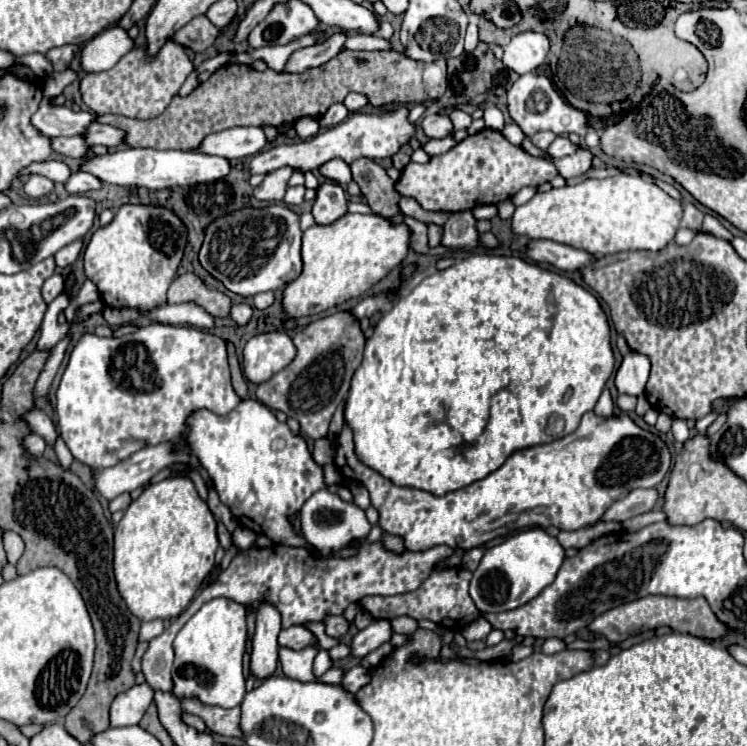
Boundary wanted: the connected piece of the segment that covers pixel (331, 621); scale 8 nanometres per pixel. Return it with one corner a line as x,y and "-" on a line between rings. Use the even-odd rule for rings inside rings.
325,617
323,625
325,625
325,633
329,637
341,637
341,635
347,633
345,617

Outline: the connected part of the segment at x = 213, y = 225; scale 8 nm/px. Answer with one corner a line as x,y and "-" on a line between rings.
279,203
263,209
243,207
225,213
207,225
199,249
199,263
209,275
221,281
227,291
241,297
285,289
285,285
295,281
303,269
299,215

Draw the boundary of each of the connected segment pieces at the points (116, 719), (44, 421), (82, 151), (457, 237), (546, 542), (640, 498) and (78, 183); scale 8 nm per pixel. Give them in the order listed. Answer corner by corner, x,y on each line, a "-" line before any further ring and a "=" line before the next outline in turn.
135,685
125,693
119,693
109,707
109,725
137,725
153,701
153,689
149,685
=
31,409
29,413
21,415
21,419
29,425
29,429
37,435
41,435
49,445
55,445
55,439
57,439
57,433
55,433
55,427
49,419
49,415
45,411
37,411
37,409
=
57,137
51,139
51,147
65,157
73,157
73,159
83,159
89,153
89,145
83,137
=
457,211
453,213
447,223
443,225
443,245
449,249
461,249
469,251
477,247
477,237
479,231
475,227
475,217
473,211
=
535,529
517,533
509,537
505,543
485,551
471,579
469,589
471,599
475,601
481,613
499,613
517,609
527,601
531,601
533,597
537,597
547,585
553,583
563,559
565,559
563,547
555,537
547,535
545,531
=
635,489
621,501
615,501
599,521
625,521
635,515
647,513
657,505
657,491
655,489
=
77,171
69,177
69,181
65,183
65,189
67,193
87,193
91,189
99,189
103,183
93,177
91,173
85,173
85,171

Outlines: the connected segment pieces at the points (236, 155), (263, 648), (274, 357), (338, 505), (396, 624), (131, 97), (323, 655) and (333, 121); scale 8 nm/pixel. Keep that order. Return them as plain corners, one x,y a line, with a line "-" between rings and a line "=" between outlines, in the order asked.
231,127
231,129
225,129
221,133
207,135
205,141
201,143
201,147
195,151
207,153
207,155
219,155
225,159
243,159
243,157
259,153
263,147
265,147
265,133
261,127
=
263,601
257,607
257,627
253,635
253,653
251,653
251,671
259,679
273,675
277,667
279,631
281,631
281,615
277,613
277,607
269,605
269,601
=
281,331
261,333
249,339
243,349
243,373
251,383
259,385
277,371
285,369
293,357
295,345
289,335
=
319,489
305,501
301,509
301,527
303,537
307,537
307,543
311,543
323,555
329,555
331,551
337,553
351,541
365,539
371,531
371,523
367,521
365,511
359,509
355,503
345,503
339,495
329,493
329,489
=
395,617
391,623
391,629
395,633
403,633
403,635
409,635
413,631
417,631
417,621
411,619
411,617
=
167,41
157,55
149,55
145,47
131,49
117,61
113,69
85,75
81,79
79,91
83,103
97,115
115,113
133,119
153,119
167,109
191,71
193,63
185,55
185,49
173,41
=
319,649
317,657
314,659
313,673
315,673
317,677
321,677
327,669
331,669
331,659
329,659
329,653
327,653
325,649
=
335,103
335,105
331,105
331,107
327,109
327,113
319,119
319,125
321,125
323,129
329,129
329,127
335,127
335,125
339,125
341,121
345,121
345,117
349,117
347,107
345,107
343,103

